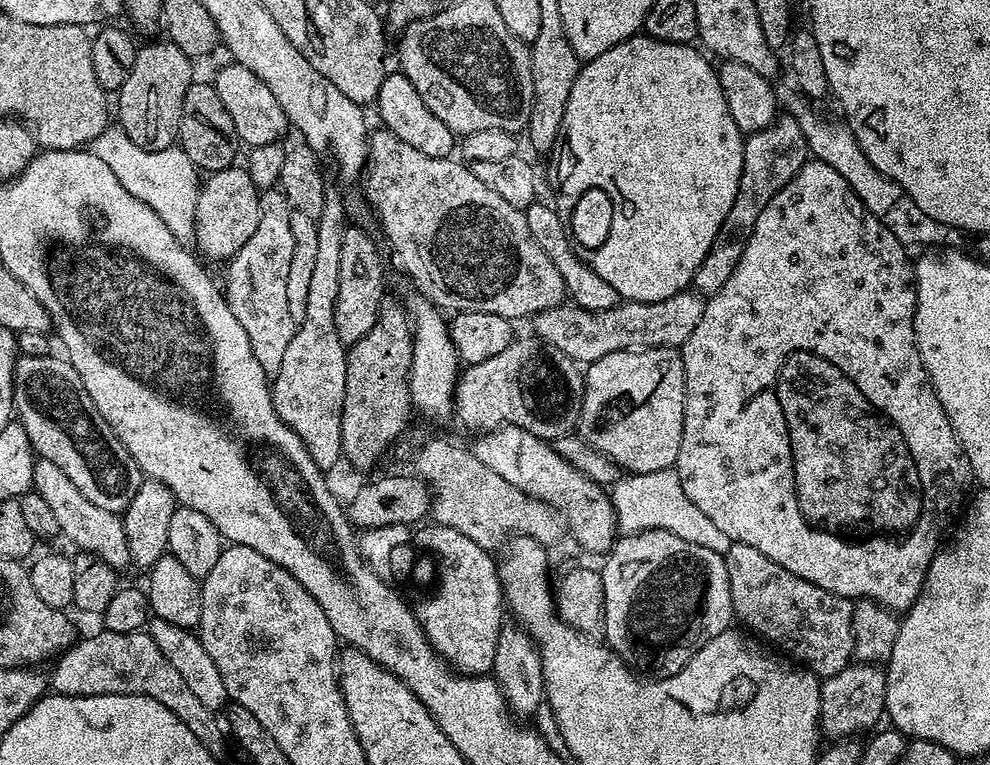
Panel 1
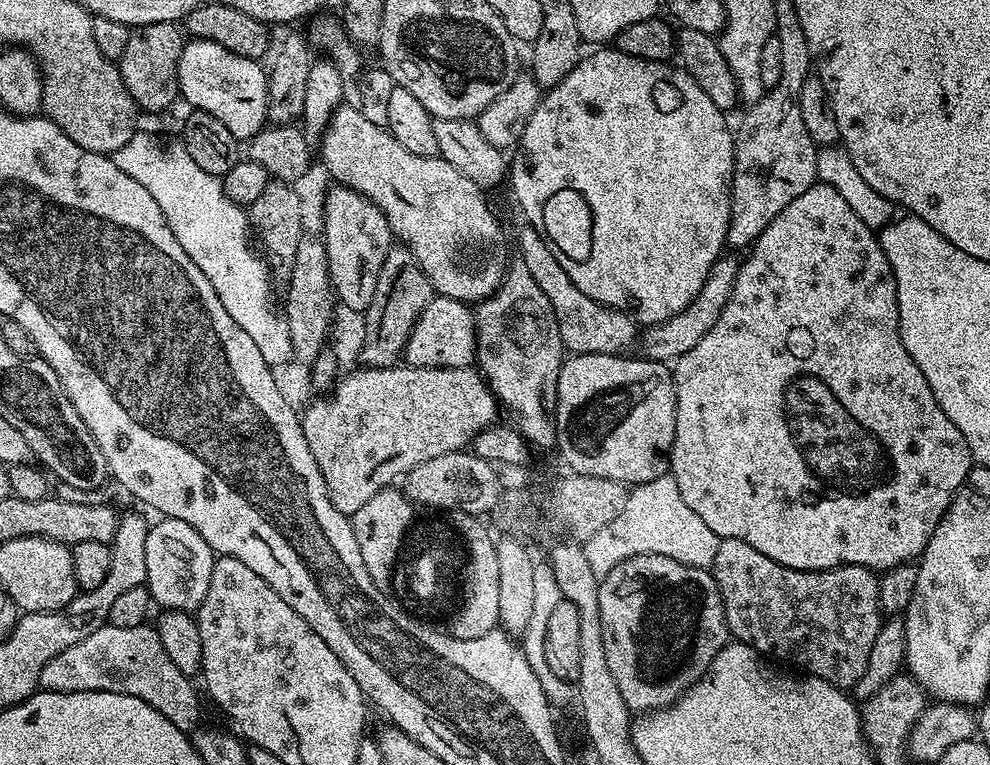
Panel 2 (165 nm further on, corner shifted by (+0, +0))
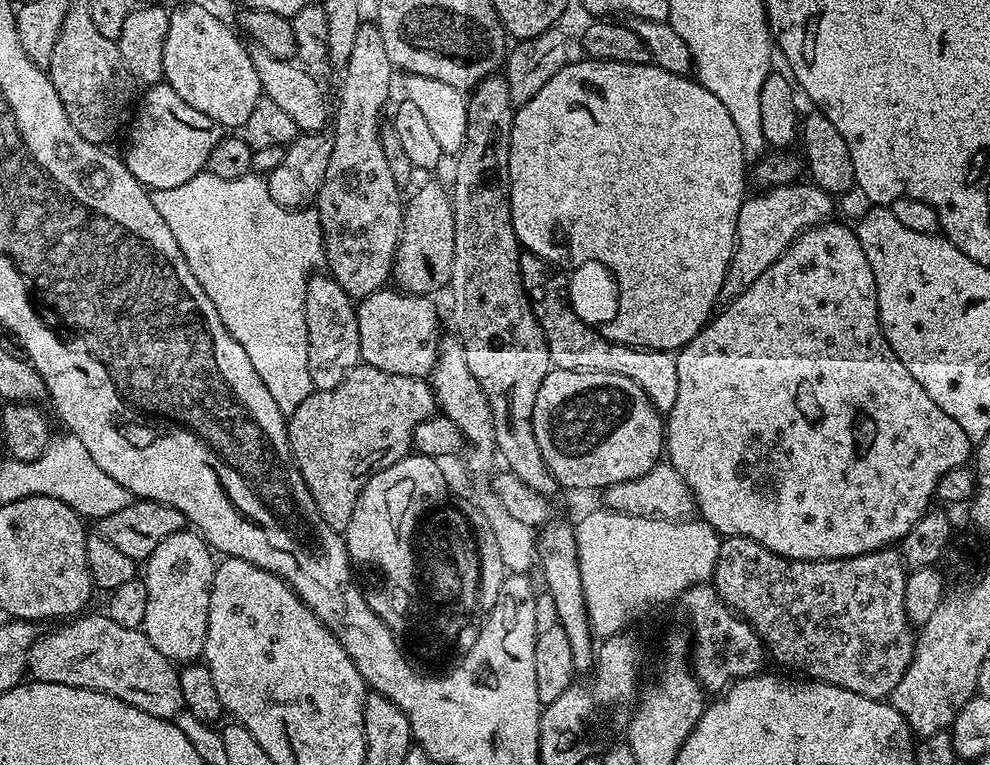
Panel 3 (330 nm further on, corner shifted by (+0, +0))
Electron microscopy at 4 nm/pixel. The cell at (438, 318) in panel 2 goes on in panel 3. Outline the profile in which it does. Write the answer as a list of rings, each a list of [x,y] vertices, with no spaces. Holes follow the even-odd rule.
[[[388,286],[363,296],[355,305],[361,361],[386,370],[386,374],[427,377],[434,363],[436,331],[440,328],[440,316],[432,298],[428,294],[413,296]]]

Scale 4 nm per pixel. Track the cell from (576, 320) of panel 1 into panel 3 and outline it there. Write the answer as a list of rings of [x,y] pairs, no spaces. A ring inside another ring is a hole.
[[[811,182],[778,184],[760,190],[757,196],[749,195],[738,210],[736,245],[722,282],[720,300],[727,302],[750,290],[757,278],[766,274],[766,270],[784,256],[784,251],[800,237],[801,232],[815,224],[825,223],[832,210],[834,212],[833,197]]]

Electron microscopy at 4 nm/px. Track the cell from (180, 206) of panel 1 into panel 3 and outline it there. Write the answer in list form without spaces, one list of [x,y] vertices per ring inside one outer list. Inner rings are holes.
[[[205,170],[190,178],[190,182],[182,182],[182,186],[155,190],[151,197],[154,210],[158,210],[162,222],[170,226],[178,250],[182,250],[194,278],[198,278],[198,286],[202,286],[206,298],[214,302],[218,318],[222,318],[238,346],[246,350],[258,378],[262,378],[266,390],[270,390],[270,398],[278,404],[278,410],[291,414],[314,391],[308,365],[304,299],[308,280],[319,269],[316,267],[325,263],[320,213],[312,206],[293,209],[278,206],[278,202],[270,198],[267,179],[260,174],[227,180]]]

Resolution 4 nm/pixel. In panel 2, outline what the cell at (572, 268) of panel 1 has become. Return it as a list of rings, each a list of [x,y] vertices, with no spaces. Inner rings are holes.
[[[524,226],[516,236],[516,244],[520,247],[519,263],[538,282],[538,290],[550,298],[550,306],[554,306],[554,318],[558,318],[558,334],[562,334],[565,349],[572,354],[610,354],[618,356],[629,351],[628,347],[638,340],[638,325],[624,312],[616,308],[607,308],[596,300],[590,299],[574,282],[570,282],[570,274],[558,266],[558,258],[552,253],[552,245],[543,231],[536,226]]]

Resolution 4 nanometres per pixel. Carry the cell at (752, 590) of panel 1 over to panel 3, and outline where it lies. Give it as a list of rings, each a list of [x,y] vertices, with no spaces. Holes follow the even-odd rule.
[[[726,536],[721,539],[718,550],[718,562],[714,566],[714,574],[710,581],[713,588],[726,602],[726,606],[732,609],[737,616],[760,635],[760,641],[764,643],[767,655],[772,656],[780,664],[793,668],[793,673],[803,674],[809,680],[819,680],[821,684],[833,684],[839,688],[850,690],[854,694],[862,694],[871,700],[884,700],[891,697],[894,686],[906,674],[906,666],[912,661],[912,646],[914,643],[914,628],[908,622],[908,615],[904,609],[906,602],[906,578],[908,572],[903,558],[895,547],[880,548],[876,552],[867,552],[861,556],[851,556],[841,560],[791,560],[785,556],[774,554],[774,550],[766,550],[754,538],[742,538],[741,536]]]

